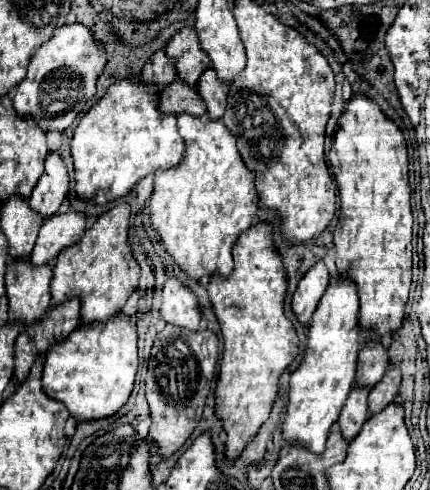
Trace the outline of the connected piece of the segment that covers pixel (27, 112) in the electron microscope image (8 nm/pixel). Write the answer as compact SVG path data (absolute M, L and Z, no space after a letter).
M64 24L54 32L54 38L40 46L28 66L28 74L12 94L14 110L18 116L32 116L44 132L64 132L72 122L82 116L88 102L96 94L96 80L106 64L102 46L90 40L90 30L82 24Z

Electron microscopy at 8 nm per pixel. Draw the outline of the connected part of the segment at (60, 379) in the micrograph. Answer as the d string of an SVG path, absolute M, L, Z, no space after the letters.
M116 314L110 322L102 322L98 326L80 324L64 342L48 350L42 390L52 400L62 402L78 424L114 416L126 404L134 388L138 370L136 340L138 334L134 318L122 314Z

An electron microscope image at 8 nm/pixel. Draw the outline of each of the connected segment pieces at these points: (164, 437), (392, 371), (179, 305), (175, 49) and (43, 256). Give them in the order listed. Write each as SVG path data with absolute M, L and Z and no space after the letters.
M160 332L156 336L146 374L146 398L152 414L148 442L156 446L160 458L166 460L178 452L194 432L198 420L202 418L216 362L218 338L214 332Z
M390 366L386 370L382 382L378 382L378 386L374 386L374 390L370 390L370 396L368 396L370 416L382 412L388 404L394 402L394 398L398 394L398 386L400 386L400 368Z
M168 278L162 288L160 316L164 318L166 324L174 324L192 332L198 330L202 322L196 296L178 278Z
M194 28L180 30L168 42L166 56L174 62L178 78L188 86L196 86L202 72L210 68L210 58L202 54L202 48L198 46L198 34Z
M68 208L68 212L64 214L56 214L54 218L48 218L40 228L36 246L30 256L30 264L32 266L52 264L64 248L74 246L82 240L84 228L86 228L84 214L72 208Z

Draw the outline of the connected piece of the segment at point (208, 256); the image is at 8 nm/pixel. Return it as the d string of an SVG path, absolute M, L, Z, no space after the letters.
M178 118L178 130L180 136L186 142L184 158L178 166L170 170L158 170L154 174L154 192L150 198L150 228L154 228L160 234L160 242L164 244L166 252L172 256L172 260L188 274L192 280L202 280L204 276L222 276L228 278L230 270L234 266L232 262L232 246L236 244L238 236L246 232L254 216L258 212L258 194L254 190L254 176L250 170L246 170L234 136L228 134L226 126L222 122L208 122L206 118Z

